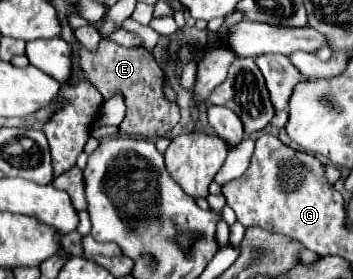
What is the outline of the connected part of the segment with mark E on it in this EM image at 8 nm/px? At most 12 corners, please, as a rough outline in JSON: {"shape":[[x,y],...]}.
{"shape":[[81,48],[87,80],[125,94],[121,134],[159,138],[179,122],[145,48]]}

